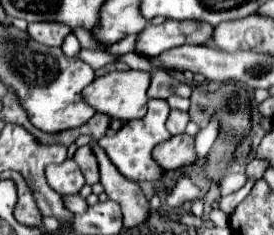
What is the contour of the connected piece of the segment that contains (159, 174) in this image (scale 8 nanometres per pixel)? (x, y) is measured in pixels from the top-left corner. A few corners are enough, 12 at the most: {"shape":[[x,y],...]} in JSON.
{"shape":[[167,101],[99,139],[131,181],[163,181],[153,149],[171,135]]}

